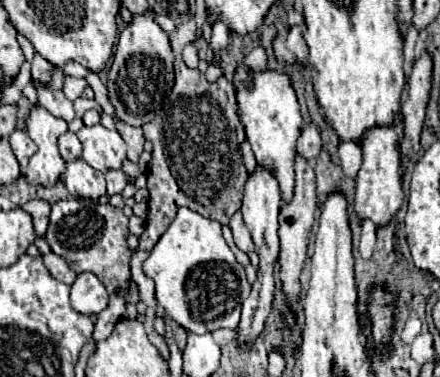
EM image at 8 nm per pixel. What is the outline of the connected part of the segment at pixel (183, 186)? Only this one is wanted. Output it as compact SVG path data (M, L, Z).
M191 18L191 22L183 22L183 26L177 26L175 34L171 34L171 46L175 52L175 86L169 98L171 104L161 116L143 126L145 138L153 144L153 160L147 172L149 212L137 246L137 250L145 252L153 250L181 206L227 226L243 200L247 172L239 144L243 142L245 130L235 114L235 90L223 76L211 84L199 70L185 66L181 52L193 40L195 20Z

